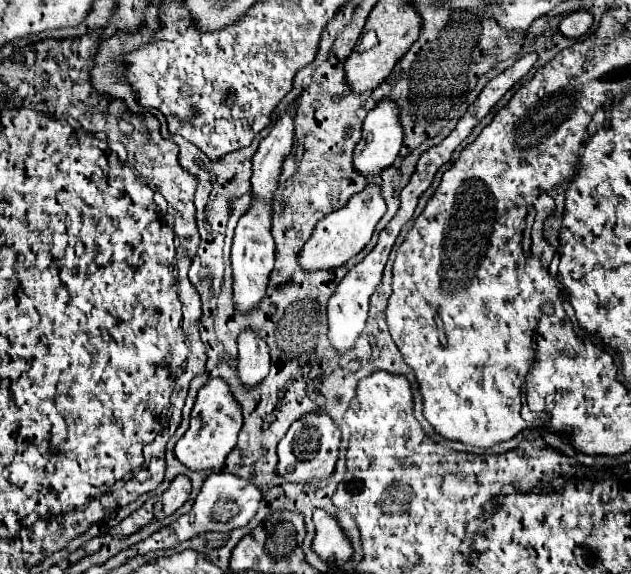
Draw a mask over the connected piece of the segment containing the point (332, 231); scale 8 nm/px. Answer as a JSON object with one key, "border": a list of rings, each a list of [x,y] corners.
{"border":[[[368,184],[362,192],[352,196],[344,208],[328,214],[318,222],[312,238],[306,242],[306,246],[300,252],[300,264],[306,270],[332,270],[342,266],[370,242],[374,226],[384,214],[386,214],[386,202],[382,198],[380,186]]]}

